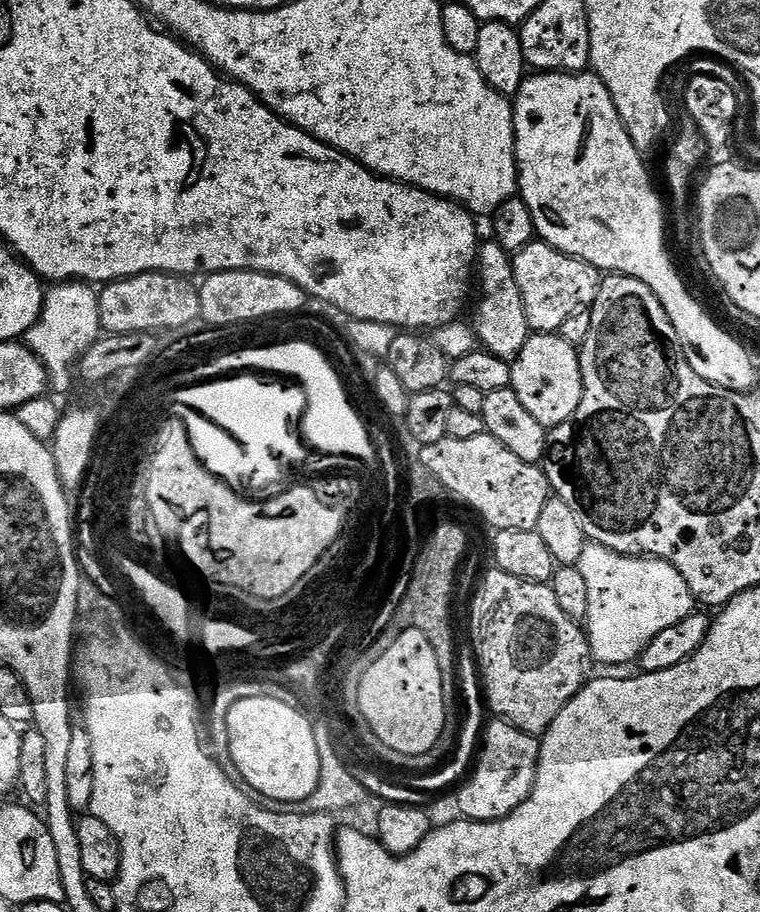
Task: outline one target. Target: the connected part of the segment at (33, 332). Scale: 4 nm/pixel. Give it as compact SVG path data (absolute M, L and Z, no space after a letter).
M61 281L45 291L43 312L24 337L28 348L49 372L51 391L68 393L76 383L75 366L90 346L101 339L103 328L98 309L99 293L85 281Z

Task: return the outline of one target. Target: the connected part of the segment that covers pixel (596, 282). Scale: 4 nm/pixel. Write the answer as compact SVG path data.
M543 242L528 244L512 256L514 279L518 281L518 294L522 294L522 306L526 306L526 322L533 333L559 333L568 318L584 309L591 309L598 298L602 273L578 258L559 252Z

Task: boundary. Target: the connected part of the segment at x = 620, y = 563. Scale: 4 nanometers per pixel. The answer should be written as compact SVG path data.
M585 543L582 550L582 558L579 562L579 570L582 578L586 578L586 591L590 594L590 610L588 611L588 619L586 621L586 635L588 645L592 651L593 661L599 664L628 664L639 661L642 650L646 650L646 646L650 646L650 642L654 642L654 638L658 638L658 634L662 634L662 630L670 630L682 618L692 615L694 611L694 601L692 591L686 586L686 582L682 578L682 574L678 574L678 570L674 570L674 566L670 566L670 562L665 560L653 560L646 556L623 556L614 550L610 550L601 544Z

